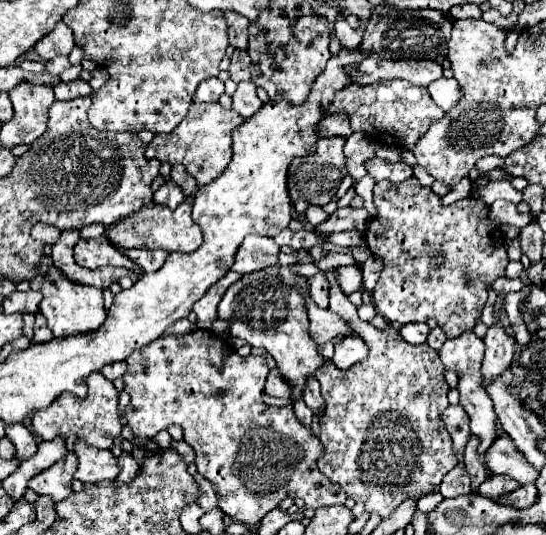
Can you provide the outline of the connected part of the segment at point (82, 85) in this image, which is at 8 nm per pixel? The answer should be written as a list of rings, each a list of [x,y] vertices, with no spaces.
[[[77,79],[77,81],[71,81],[71,83],[57,83],[55,85],[55,97],[57,99],[63,99],[63,101],[69,101],[69,99],[77,99],[77,97],[85,97],[85,95],[91,95],[93,89],[87,81],[83,79]]]

